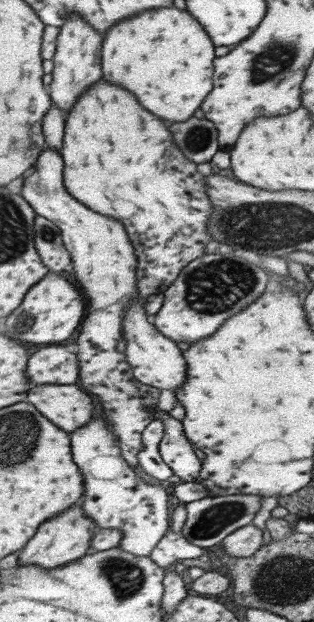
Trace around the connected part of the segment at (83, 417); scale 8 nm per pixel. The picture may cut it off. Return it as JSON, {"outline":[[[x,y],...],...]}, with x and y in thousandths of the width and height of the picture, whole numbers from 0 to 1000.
{"outline":[[[92,614],[83,645],[102,650],[131,669],[220,698],[229,691],[280,680],[296,651],[283,635],[236,616],[105,621]]]}

